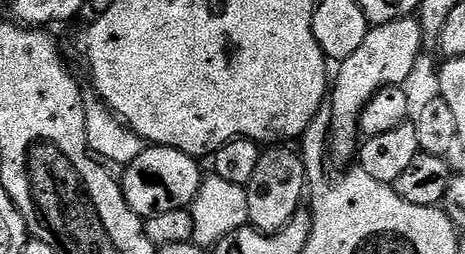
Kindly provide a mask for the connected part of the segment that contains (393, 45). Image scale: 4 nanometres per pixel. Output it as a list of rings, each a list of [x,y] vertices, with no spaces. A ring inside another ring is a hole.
[[[416,16],[399,18],[381,26],[373,25],[368,31],[366,40],[354,56],[339,63],[334,81],[330,86],[330,109],[332,124],[330,127],[330,150],[340,162],[348,162],[357,157],[360,133],[360,117],[370,104],[370,100],[387,86],[404,86],[407,78],[416,70],[416,61],[420,58],[420,49],[425,49],[424,33],[420,19]]]

